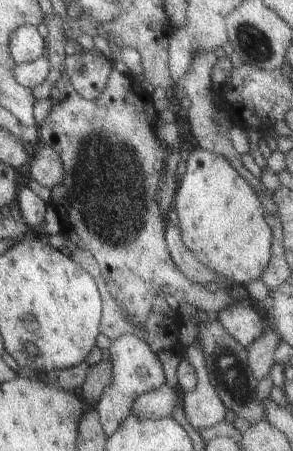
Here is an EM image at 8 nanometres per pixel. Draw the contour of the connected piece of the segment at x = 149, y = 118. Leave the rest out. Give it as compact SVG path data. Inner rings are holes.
M61 63L60 75L56 82L52 84L49 99L51 99L52 107L49 114L47 114L47 116L45 116L38 124L38 142L41 145L51 147L59 155L62 166L62 182L61 184L50 188L51 193L48 199L50 202L49 206L58 213L59 220L61 221L61 233L71 240L76 247L88 250L93 255L93 258L97 261L102 279L106 284L111 298L126 315L126 319L130 323L136 323L137 325L143 323L151 308L153 297L157 293L162 293L163 295L170 294L177 302L187 302L187 304L191 304L196 310L205 310L210 316L213 316L215 313L218 313L221 309L224 309L231 304L235 304L236 301L231 297L229 289L217 288L215 292L209 292L203 285L187 280L187 278L177 270L177 267L173 264L173 261L170 259L169 253L167 252L164 243L164 227L167 220L162 219L154 194L159 190L161 174L164 172L163 166L166 162L168 150L155 134L155 124L157 122L158 114L155 109L153 109L154 107L150 93L139 87L129 74L121 74L113 68L109 73L105 86L99 93L99 96L88 101L87 99L81 98L79 93L76 93L75 90L72 89L71 83L68 81L68 76L66 75L64 64Z

